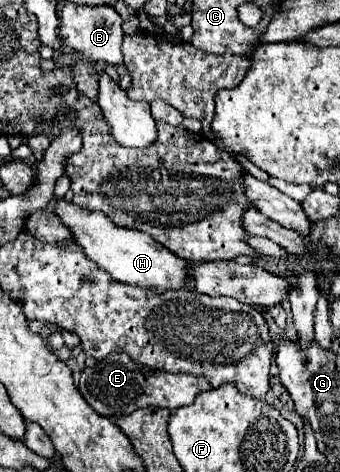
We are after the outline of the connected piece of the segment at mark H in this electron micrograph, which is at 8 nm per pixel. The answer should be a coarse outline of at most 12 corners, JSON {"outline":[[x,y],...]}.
{"outline":[[54,197],[86,257],[120,283],[182,289],[188,261]]}

